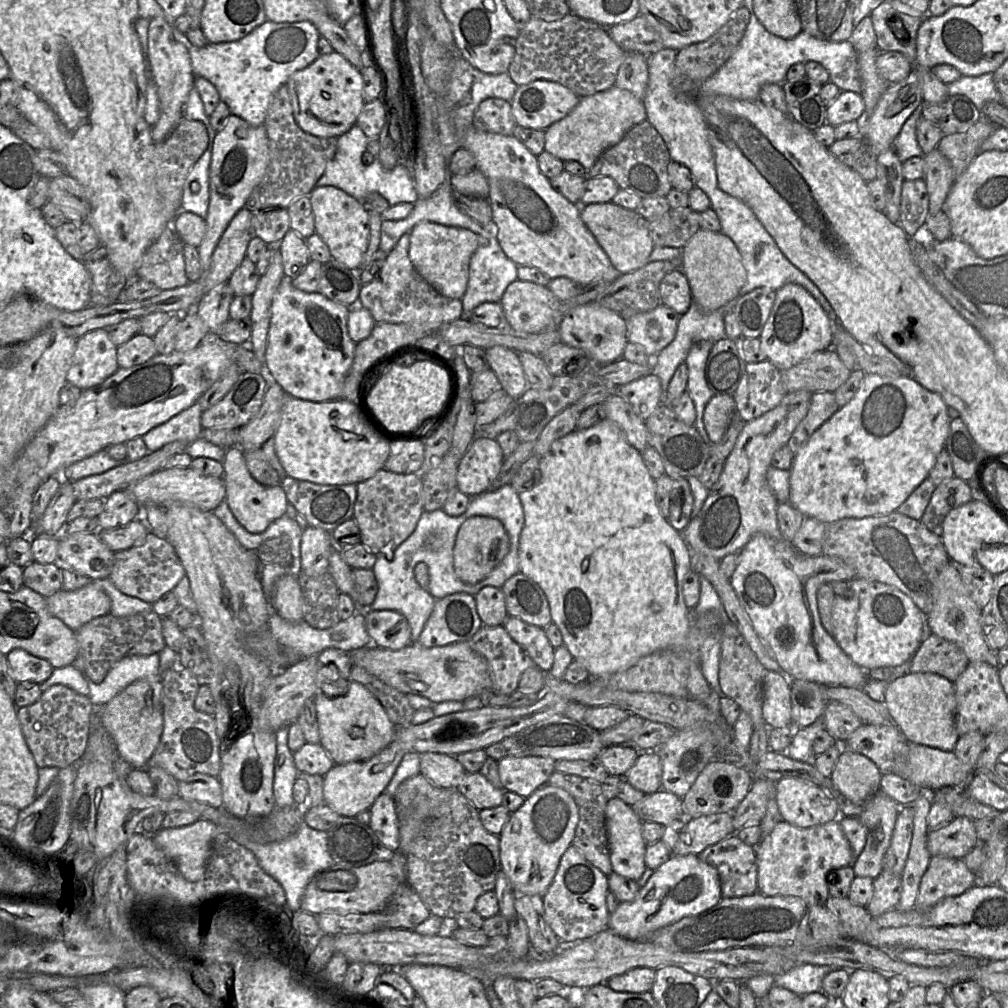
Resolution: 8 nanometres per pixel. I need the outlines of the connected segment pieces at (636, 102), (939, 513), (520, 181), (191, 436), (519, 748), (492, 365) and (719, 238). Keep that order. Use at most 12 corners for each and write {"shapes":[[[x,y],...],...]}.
{"shapes":[[[614,85],[545,129],[544,151],[588,171],[646,118]],[[956,476],[936,486],[921,522],[938,537],[949,512],[972,501]],[[467,131],[497,240],[580,287],[620,273],[514,136]],[[199,399],[142,436],[150,453],[202,431]],[[556,715],[484,748],[496,761],[598,758],[600,732]],[[485,350],[488,367],[514,400],[529,388],[518,352]],[[699,229],[681,270],[693,301],[713,312],[747,281],[727,235]]]}

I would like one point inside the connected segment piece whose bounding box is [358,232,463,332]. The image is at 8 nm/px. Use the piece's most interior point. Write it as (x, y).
(399, 294)

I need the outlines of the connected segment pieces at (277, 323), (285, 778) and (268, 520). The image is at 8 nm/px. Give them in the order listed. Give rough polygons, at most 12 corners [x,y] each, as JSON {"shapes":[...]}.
{"shapes":[[[284,276],[265,373],[290,396],[342,398],[350,308]],[[288,726],[275,732],[273,796],[276,806],[297,805],[298,778]],[[226,450],[226,501],[250,533],[282,517],[288,501],[279,486],[250,474],[244,452]]]}

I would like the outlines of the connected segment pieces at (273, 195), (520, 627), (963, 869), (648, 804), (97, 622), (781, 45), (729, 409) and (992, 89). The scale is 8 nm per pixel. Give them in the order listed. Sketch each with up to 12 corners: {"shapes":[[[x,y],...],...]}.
{"shapes":[[[287,85],[264,121],[269,163],[245,207],[253,214],[309,196],[337,137],[296,123]],[[509,615],[511,638],[548,673],[555,648],[544,628]],[[934,856],[915,909],[925,911],[976,885],[962,859]],[[663,789],[631,806],[642,822],[667,826],[683,817],[683,799]],[[106,614],[75,631],[80,667],[102,682],[126,656],[160,653],[162,617]],[[754,10],[702,95],[759,99],[793,64],[820,63],[841,91],[861,94],[858,51],[801,31],[783,39]],[[713,395],[703,415],[712,443],[735,416],[732,395]],[[993,73],[964,76],[947,84],[948,95],[964,95],[981,111],[1001,102]]]}

